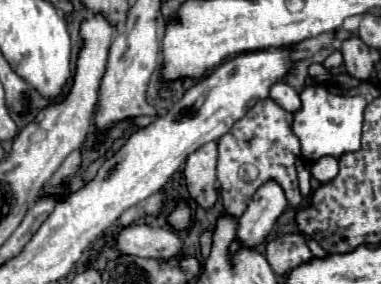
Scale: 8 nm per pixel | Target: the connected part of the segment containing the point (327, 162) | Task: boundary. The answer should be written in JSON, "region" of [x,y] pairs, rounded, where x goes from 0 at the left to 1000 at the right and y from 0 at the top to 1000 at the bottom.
{"region":[[[845,549],[840,563],[829,563],[829,570],[814,585],[814,606],[819,606],[819,620],[824,620],[835,641],[856,648],[856,641],[871,634],[871,627],[882,620],[882,606],[887,606],[887,556],[877,556],[877,549]]]}

